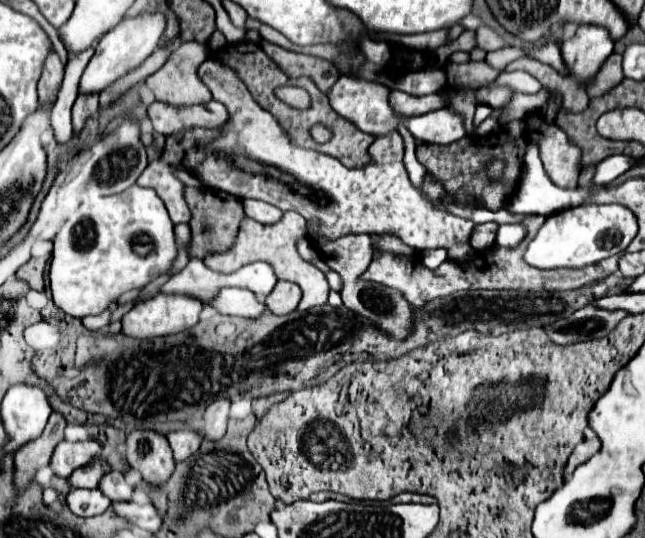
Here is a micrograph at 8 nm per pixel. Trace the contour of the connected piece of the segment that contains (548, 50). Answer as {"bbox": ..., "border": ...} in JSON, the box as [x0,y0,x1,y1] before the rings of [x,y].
{"bbox":[529,42,567,74],"border":[[[547,42],[545,46],[541,46],[541,48],[533,50],[533,52],[529,52],[529,56],[535,58],[535,60],[545,62],[545,64],[549,64],[549,66],[553,66],[559,74],[565,74],[565,72],[567,72],[565,66],[563,66],[563,60],[561,60],[559,44],[555,44],[555,42]]]}

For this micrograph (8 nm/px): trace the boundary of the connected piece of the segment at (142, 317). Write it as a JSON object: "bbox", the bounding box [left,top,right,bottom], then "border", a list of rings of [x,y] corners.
{"bbox":[123,294,203,340],"border":[[[159,294],[149,302],[143,302],[135,308],[131,308],[131,312],[127,312],[123,316],[123,334],[131,336],[131,338],[139,338],[139,340],[147,340],[147,338],[157,338],[157,336],[169,336],[169,334],[179,334],[183,330],[193,328],[195,324],[199,324],[199,314],[203,310],[203,304],[197,302],[195,298],[185,298],[185,296],[171,296],[171,294]]]}

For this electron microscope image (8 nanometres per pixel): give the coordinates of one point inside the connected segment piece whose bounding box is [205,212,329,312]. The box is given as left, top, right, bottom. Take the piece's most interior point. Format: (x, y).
(277, 245)

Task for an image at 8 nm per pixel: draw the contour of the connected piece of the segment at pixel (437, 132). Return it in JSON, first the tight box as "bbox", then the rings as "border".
{"bbox":[405,108,465,144],"border":[[[447,108],[407,118],[405,126],[419,142],[429,142],[429,144],[449,144],[465,136],[463,118]]]}

